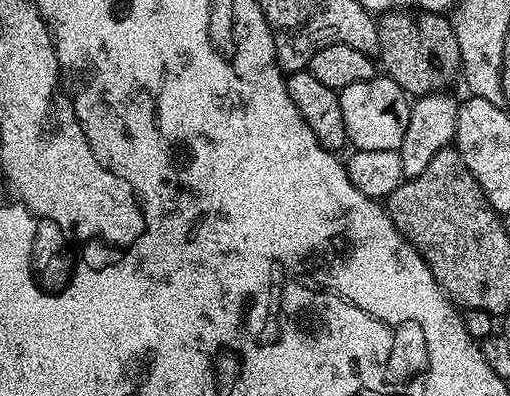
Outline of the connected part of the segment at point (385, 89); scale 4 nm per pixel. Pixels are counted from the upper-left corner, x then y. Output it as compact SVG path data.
M378 76L359 84L347 84L339 91L343 108L343 124L348 145L353 150L396 150L403 144L403 132L407 132L410 95L395 80Z

